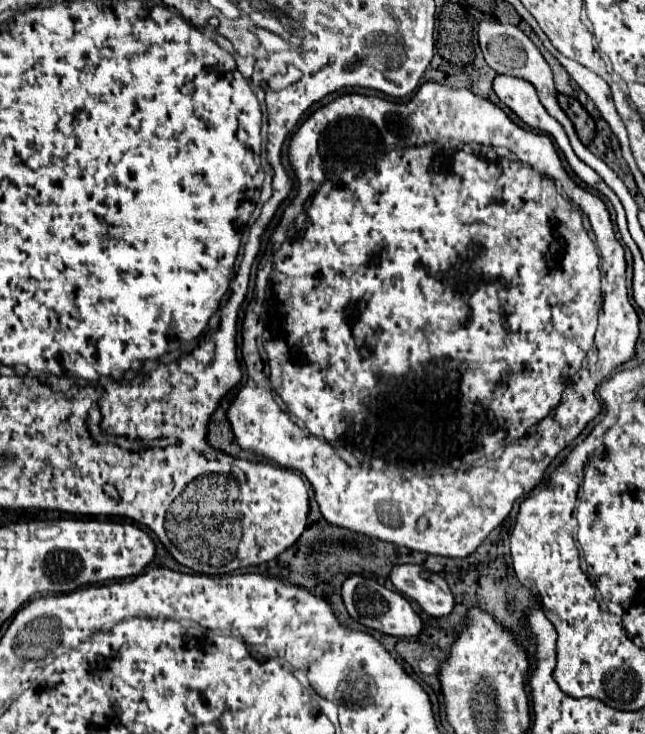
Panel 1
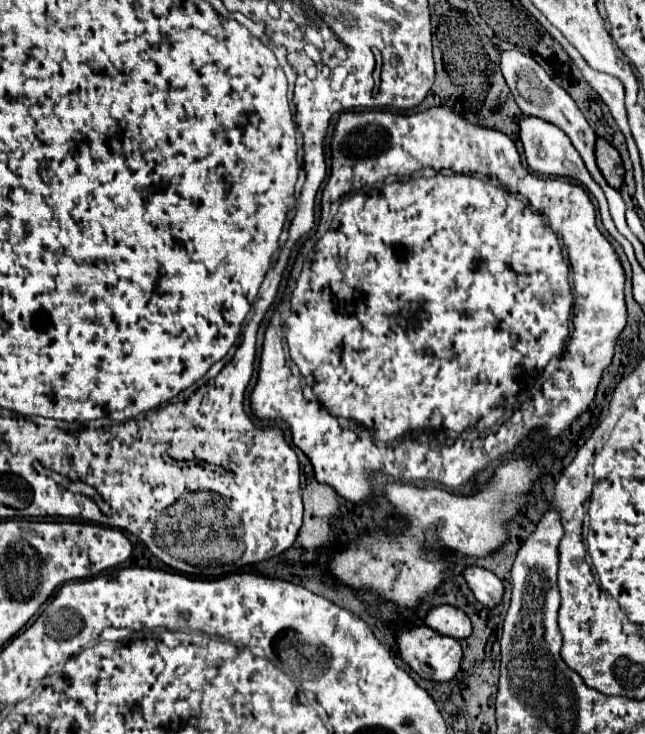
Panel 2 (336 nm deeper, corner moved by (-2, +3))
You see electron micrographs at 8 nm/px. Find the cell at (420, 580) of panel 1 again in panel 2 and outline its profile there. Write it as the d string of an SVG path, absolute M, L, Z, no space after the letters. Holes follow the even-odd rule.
M453 605L431 607L425 615L425 625L429 625L435 631L439 631L441 635L449 635L453 639L465 639L471 635L469 617Z

